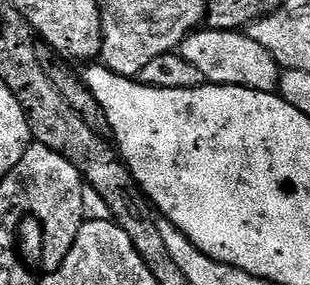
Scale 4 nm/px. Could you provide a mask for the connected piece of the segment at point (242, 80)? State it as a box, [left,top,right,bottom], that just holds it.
[179,28,279,91]

